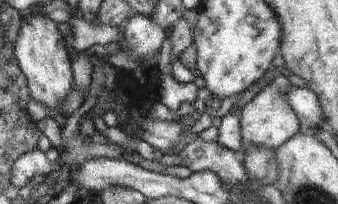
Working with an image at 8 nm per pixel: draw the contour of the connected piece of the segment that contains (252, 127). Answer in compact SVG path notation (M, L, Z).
M279 75L243 106L243 109L239 112L243 150L249 145L275 150L301 132L297 115L293 112L286 99L286 93L291 86L287 77Z

